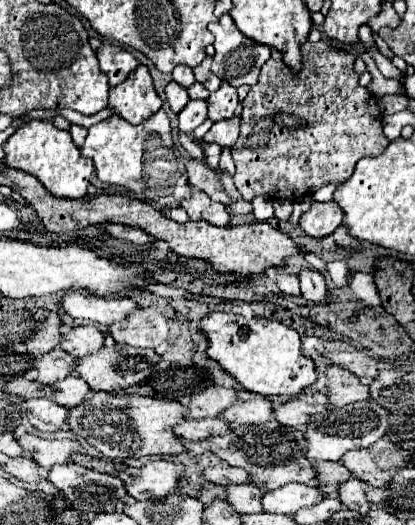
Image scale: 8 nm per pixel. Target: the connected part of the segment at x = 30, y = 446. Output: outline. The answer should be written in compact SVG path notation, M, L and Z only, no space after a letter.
M32 434L18 438L22 446L22 456L32 458L40 468L50 470L54 464L66 464L74 452L80 452L80 444L74 440L44 440Z

